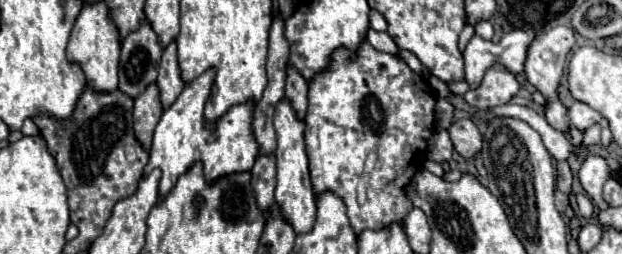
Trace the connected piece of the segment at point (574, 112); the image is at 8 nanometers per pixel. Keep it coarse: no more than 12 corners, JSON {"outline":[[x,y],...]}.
{"outline":[[578,101],[568,109],[570,123],[580,131],[600,123],[602,115]]}

